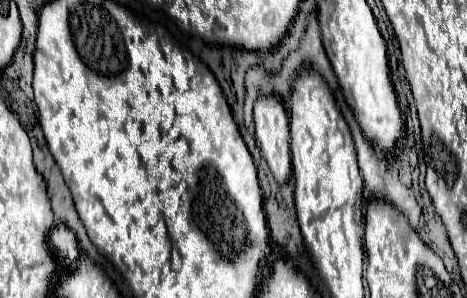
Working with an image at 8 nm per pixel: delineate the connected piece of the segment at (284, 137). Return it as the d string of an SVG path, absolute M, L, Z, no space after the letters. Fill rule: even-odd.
M260 94L254 102L254 126L262 156L266 158L276 182L284 184L292 174L290 130L284 102L272 94Z

